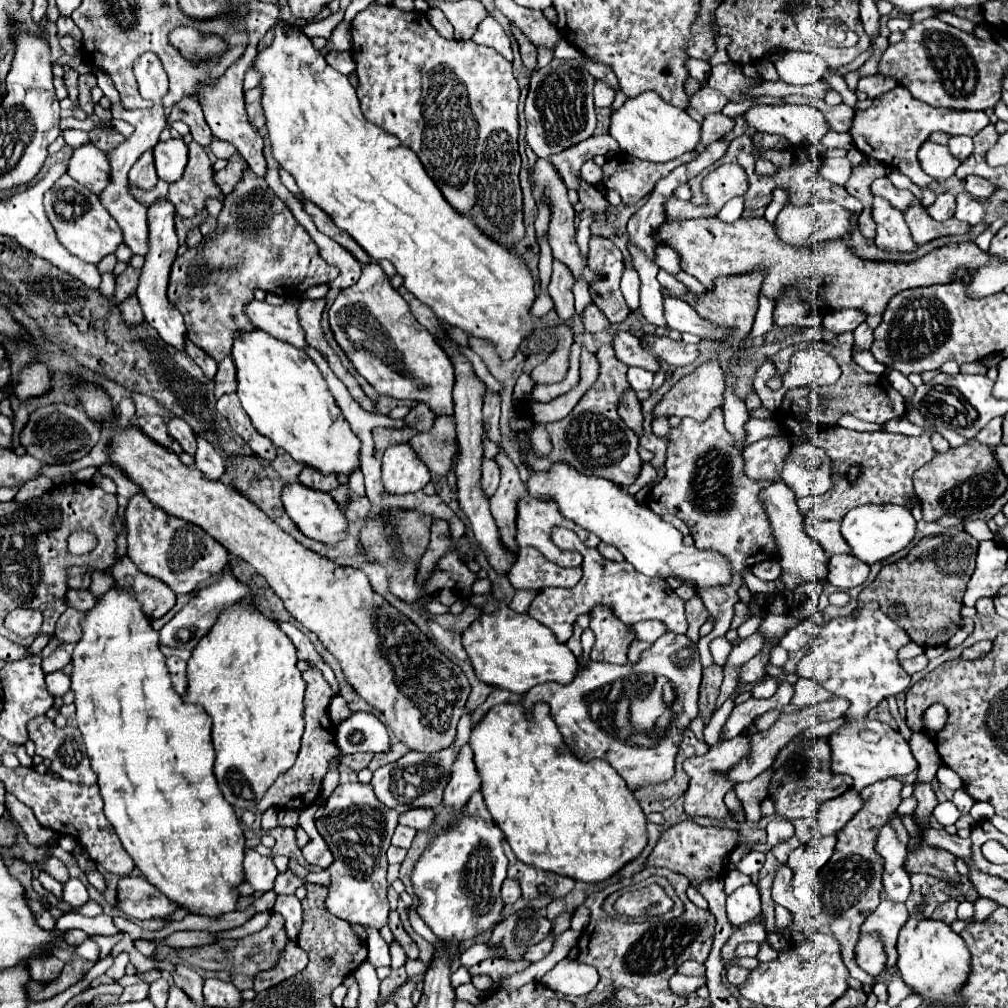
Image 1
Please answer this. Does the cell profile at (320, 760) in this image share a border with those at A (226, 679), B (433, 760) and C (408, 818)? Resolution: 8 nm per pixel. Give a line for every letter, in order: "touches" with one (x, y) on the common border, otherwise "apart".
A: touches (299, 742)
B: apart
C: apart

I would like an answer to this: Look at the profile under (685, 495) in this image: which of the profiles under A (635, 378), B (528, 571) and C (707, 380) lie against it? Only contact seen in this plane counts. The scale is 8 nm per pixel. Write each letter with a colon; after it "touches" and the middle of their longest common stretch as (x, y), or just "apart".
A: apart
B: apart
C: touches (704, 417)

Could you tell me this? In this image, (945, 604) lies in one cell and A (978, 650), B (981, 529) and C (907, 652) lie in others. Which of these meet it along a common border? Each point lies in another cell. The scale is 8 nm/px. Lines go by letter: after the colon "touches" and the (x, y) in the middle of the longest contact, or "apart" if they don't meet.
A: apart
B: touches (970, 535)
C: touches (917, 644)

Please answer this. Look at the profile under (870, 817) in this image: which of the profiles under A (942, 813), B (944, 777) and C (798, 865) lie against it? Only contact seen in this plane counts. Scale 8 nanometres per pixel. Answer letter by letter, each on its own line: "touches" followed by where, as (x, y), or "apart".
A: apart
B: apart
C: touches (833, 851)

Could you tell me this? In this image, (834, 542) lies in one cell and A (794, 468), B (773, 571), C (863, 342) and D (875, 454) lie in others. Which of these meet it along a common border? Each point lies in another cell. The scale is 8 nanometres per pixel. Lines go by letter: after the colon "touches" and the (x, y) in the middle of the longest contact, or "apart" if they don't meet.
A: apart
B: apart
C: apart
D: touches (827, 519)

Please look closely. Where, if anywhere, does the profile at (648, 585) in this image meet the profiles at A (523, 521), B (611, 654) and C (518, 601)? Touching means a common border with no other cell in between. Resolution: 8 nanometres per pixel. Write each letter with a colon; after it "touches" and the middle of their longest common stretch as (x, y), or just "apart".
A: touches (561, 548)
B: touches (613, 611)
C: touches (532, 601)

